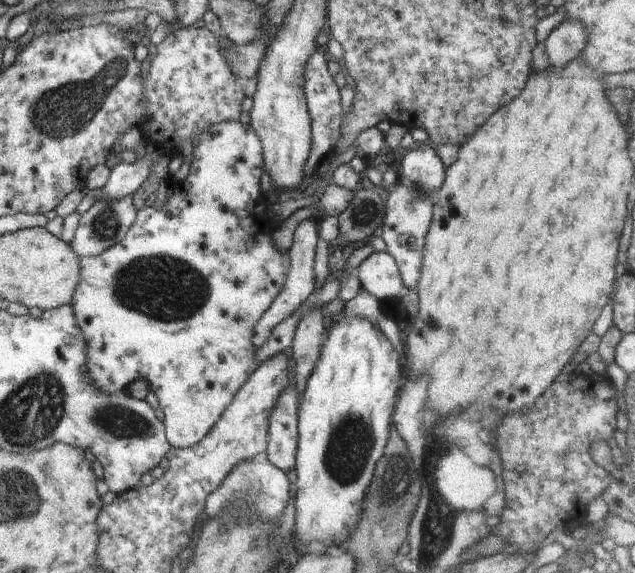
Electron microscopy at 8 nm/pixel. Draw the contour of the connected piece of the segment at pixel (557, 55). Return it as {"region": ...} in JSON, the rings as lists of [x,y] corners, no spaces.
{"region":[[[564,20],[545,41],[545,52],[552,66],[565,66],[582,54],[589,34],[579,20]]]}

